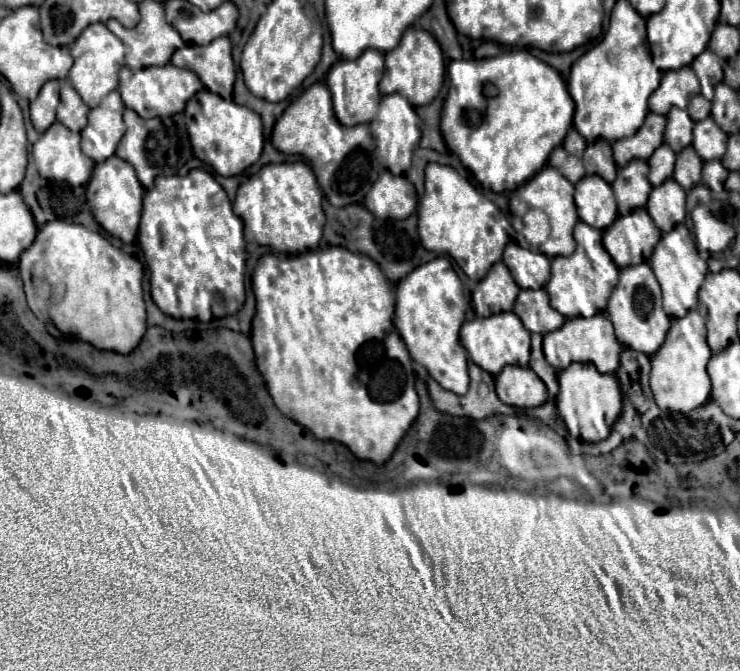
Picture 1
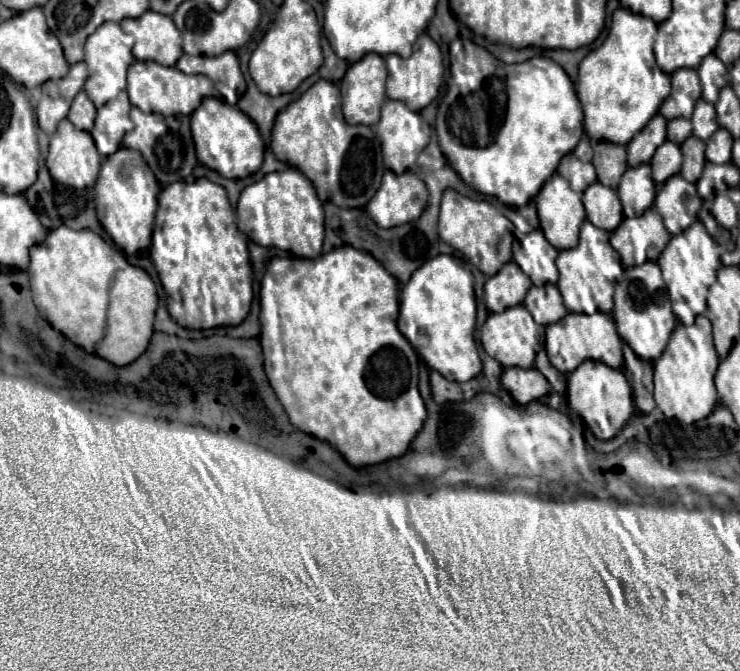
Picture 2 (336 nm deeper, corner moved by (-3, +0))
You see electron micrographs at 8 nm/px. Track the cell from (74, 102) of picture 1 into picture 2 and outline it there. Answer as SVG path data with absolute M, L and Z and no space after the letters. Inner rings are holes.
M83 90L75 96L67 118L77 128L81 128L81 130L87 130L89 132L93 128L93 122L95 122L95 106L93 106L93 102L89 100L89 96Z

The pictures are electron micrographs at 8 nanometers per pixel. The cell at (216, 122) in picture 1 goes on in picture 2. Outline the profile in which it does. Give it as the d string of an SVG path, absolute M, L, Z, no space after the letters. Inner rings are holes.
M209 98L205 104L201 104L201 108L197 108L197 112L193 112L191 132L199 162L219 172L223 178L247 178L263 164L265 144L255 122L237 106L225 104L221 98Z

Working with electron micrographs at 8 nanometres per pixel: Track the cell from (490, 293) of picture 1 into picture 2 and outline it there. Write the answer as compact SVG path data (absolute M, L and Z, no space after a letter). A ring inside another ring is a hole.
M507 262L501 272L485 282L484 303L491 312L503 312L505 308L523 304L529 288L531 280L521 272L521 268L515 262Z

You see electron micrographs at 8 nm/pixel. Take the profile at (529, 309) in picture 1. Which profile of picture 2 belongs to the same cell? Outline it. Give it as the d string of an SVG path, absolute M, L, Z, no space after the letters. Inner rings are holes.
M555 284L531 286L523 304L533 314L533 320L541 326L555 324L557 320L561 320L567 314L561 292L557 290Z

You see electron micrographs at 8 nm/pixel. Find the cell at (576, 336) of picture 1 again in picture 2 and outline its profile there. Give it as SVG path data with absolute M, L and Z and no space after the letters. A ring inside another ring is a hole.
M605 312L595 314L567 314L557 324L547 326L545 334L545 350L549 356L549 362L559 372L573 372L583 360L597 360L607 364L609 368L621 368L623 366L623 342L617 334L617 328L613 324L613 316Z

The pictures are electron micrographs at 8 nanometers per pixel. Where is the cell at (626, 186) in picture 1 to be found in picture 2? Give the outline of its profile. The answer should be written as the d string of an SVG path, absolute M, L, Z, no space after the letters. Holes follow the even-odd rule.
M641 164L637 168L627 168L625 176L619 184L619 200L623 204L623 214L639 216L647 208L651 208L655 198L655 182L649 172L649 164Z

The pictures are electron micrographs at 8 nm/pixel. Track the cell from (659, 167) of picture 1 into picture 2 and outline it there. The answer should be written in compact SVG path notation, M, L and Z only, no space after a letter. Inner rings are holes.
M665 142L657 148L657 152L651 158L651 168L653 168L653 180L657 184L663 184L669 176L679 174L681 170L681 150L673 142Z

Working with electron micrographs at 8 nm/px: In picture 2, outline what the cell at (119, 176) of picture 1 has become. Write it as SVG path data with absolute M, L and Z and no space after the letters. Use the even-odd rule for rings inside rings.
M123 146L113 156L107 156L103 160L99 178L95 183L97 218L103 224L105 232L127 256L133 256L151 246L151 232L153 232L159 190L161 186L153 176L151 168L145 164L141 152Z

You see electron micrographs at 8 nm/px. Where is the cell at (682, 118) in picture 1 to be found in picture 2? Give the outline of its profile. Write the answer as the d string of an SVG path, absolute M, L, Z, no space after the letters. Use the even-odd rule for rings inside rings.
M673 118L667 122L667 140L673 140L675 144L683 144L691 136L691 122L687 118Z

